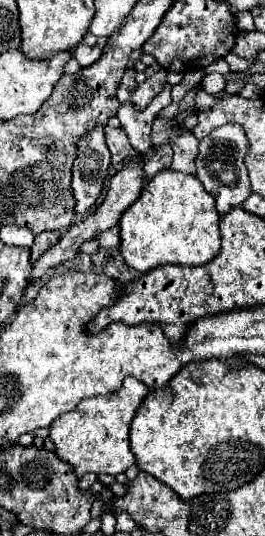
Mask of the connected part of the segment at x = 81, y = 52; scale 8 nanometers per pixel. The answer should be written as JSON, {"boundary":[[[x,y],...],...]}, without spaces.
{"boundary":[[[80,43],[76,49],[74,49],[74,59],[78,59],[78,63],[82,63],[82,67],[88,67],[92,65],[94,61],[98,61],[102,55],[102,49],[98,45],[94,47],[88,47],[84,43]]]}

